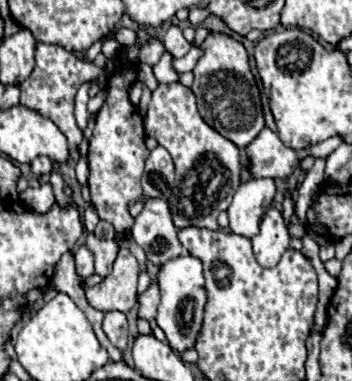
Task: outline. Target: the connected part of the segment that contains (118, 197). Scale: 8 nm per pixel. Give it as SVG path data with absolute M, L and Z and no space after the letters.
M120 64L118 70L108 80L108 98L104 106L98 110L96 128L90 138L88 148L88 188L92 194L92 204L100 216L100 220L110 222L116 232L126 234L132 228L134 218L128 212L128 204L142 198L140 176L144 172L144 160L150 150L144 146L146 134L142 126L142 116L138 108L128 98L128 88L136 80L136 68L128 64Z

